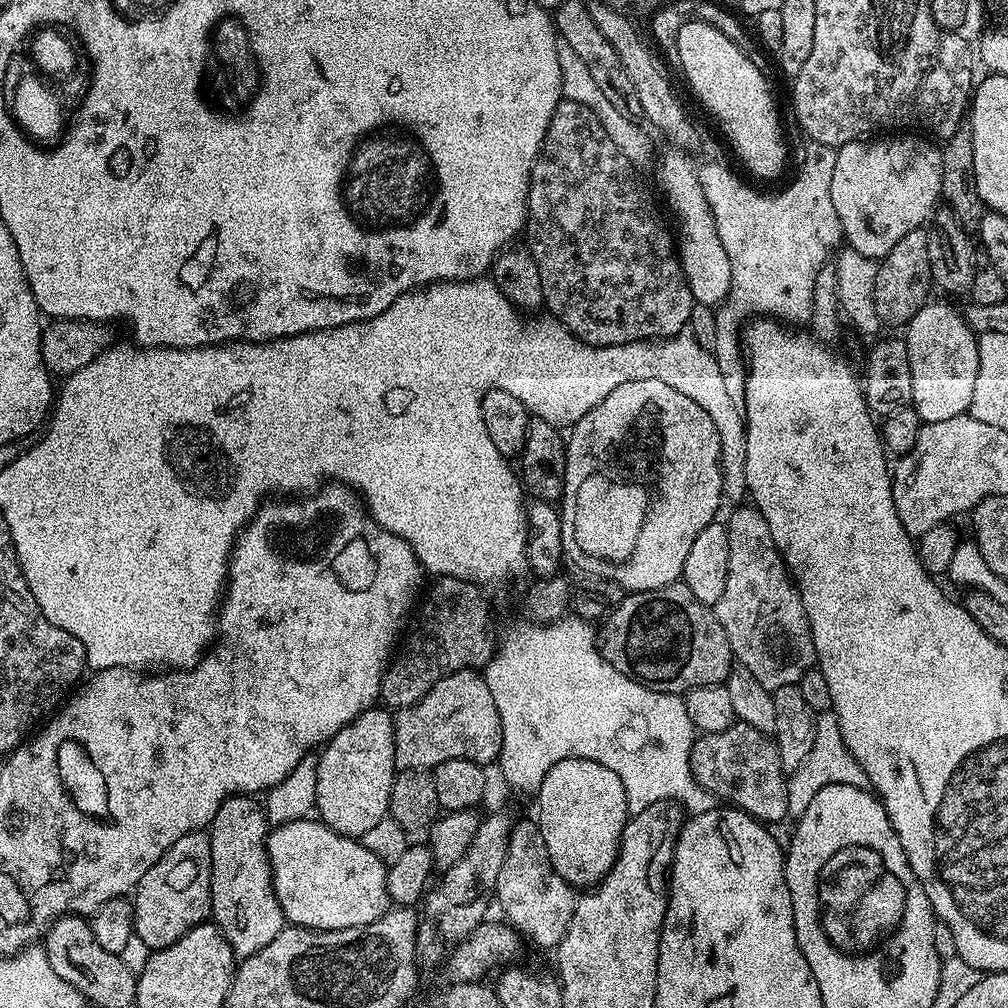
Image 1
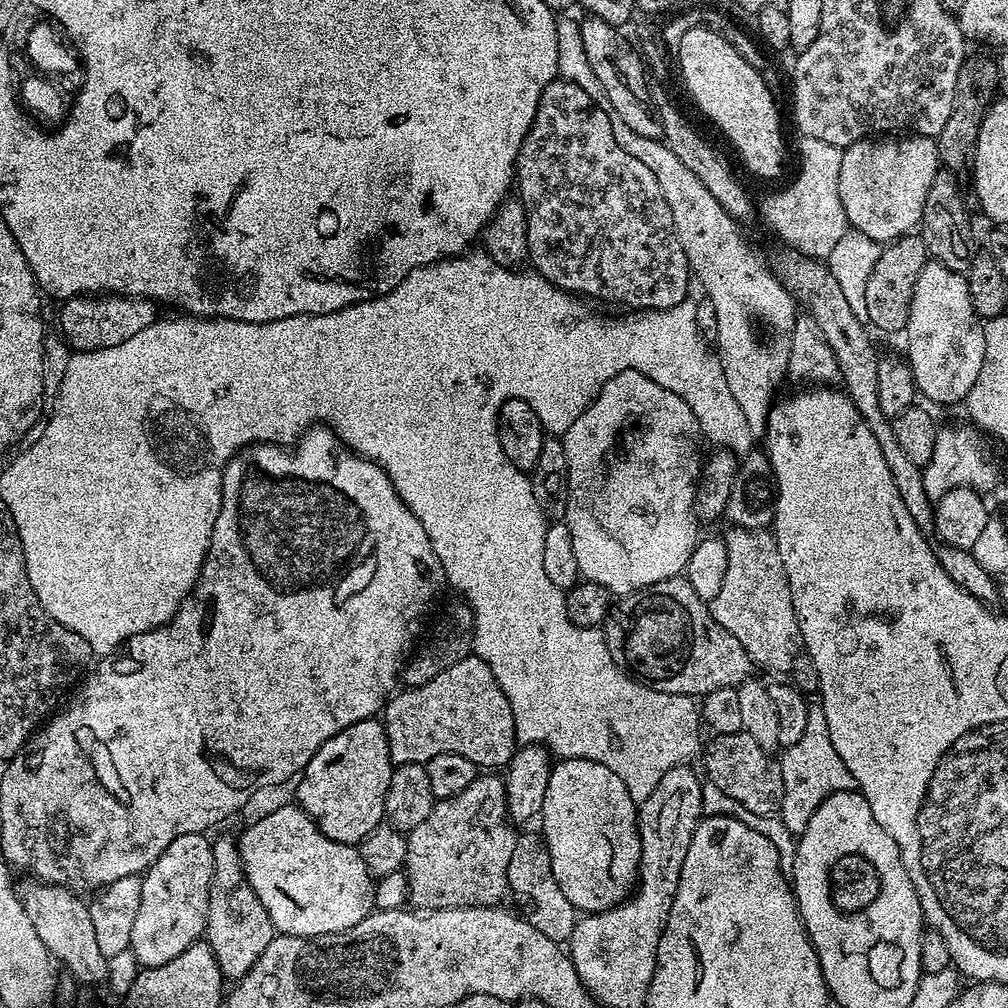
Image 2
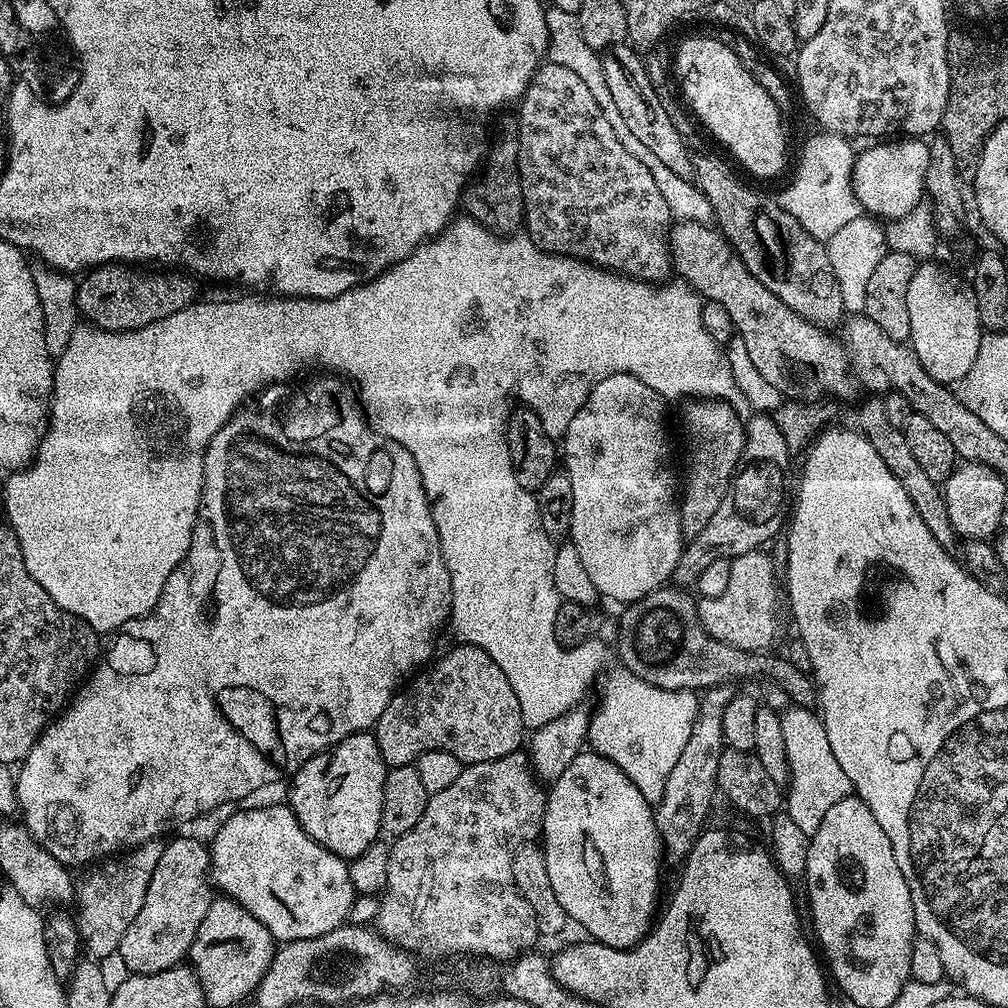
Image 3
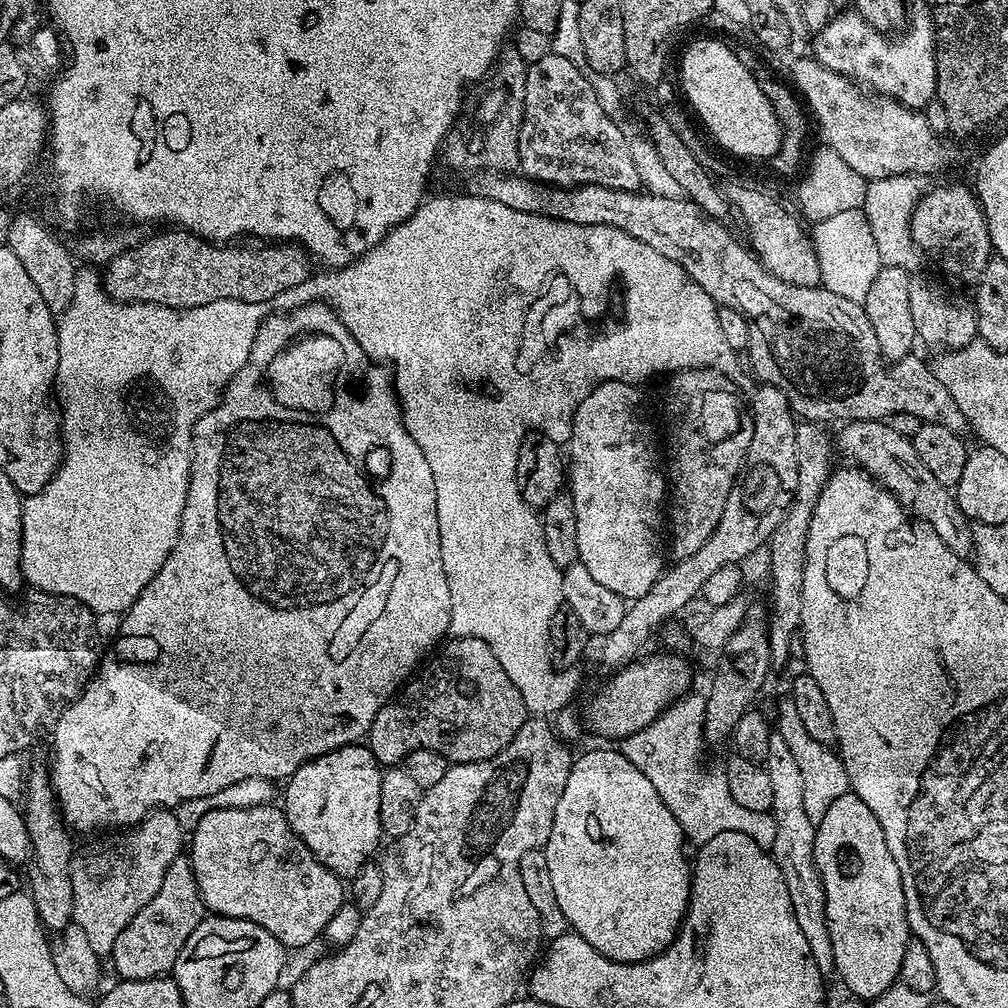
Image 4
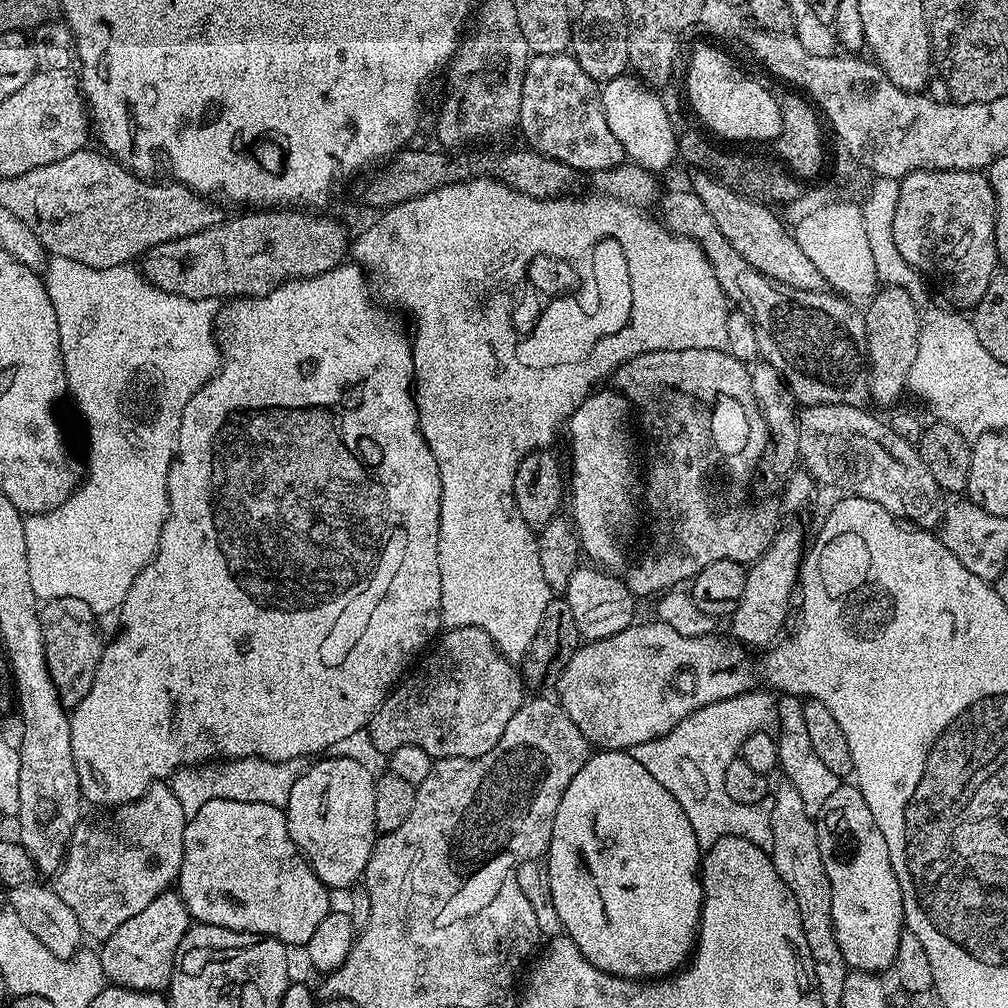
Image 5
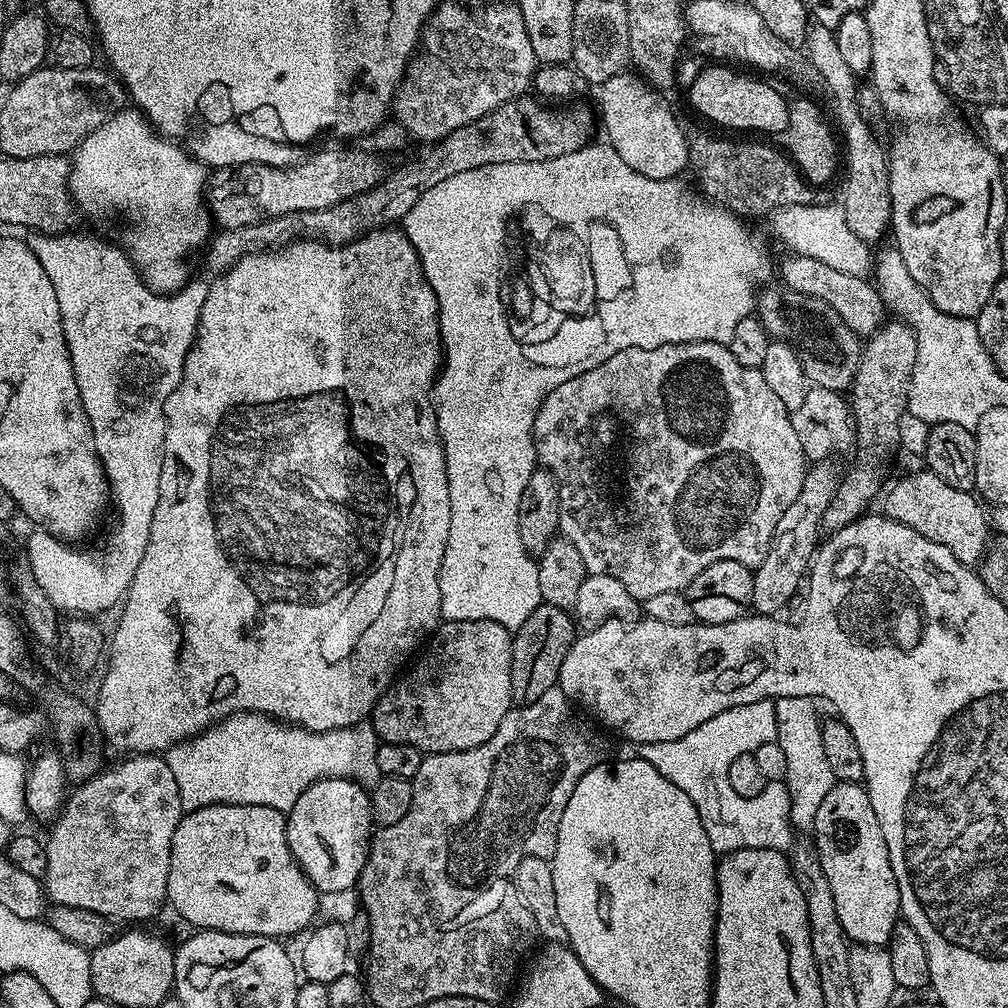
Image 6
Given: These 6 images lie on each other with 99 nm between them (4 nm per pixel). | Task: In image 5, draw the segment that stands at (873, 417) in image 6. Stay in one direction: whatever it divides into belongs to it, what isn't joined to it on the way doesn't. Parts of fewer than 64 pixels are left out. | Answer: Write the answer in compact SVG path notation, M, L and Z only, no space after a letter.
M884 286L867 301L863 314L868 351L868 395L880 404L896 404L908 388L910 366L918 355L921 309L905 288Z

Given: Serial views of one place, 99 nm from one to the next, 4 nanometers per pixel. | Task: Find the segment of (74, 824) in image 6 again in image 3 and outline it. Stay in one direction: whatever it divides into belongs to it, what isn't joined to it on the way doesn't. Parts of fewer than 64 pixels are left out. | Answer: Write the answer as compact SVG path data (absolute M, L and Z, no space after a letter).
M163 839L151 840L137 848L105 858L91 870L85 871L88 873L81 884L79 881L74 900L77 905L80 903L80 943L89 957L106 958L119 952L122 934L126 934L130 922L138 918L138 910L142 910L146 902L150 878L154 878L154 868L158 866L158 858L162 858L164 845Z

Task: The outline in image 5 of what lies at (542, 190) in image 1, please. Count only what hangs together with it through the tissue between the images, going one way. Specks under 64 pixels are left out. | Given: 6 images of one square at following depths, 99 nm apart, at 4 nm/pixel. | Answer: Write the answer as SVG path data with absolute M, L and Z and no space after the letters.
M568 52L532 56L522 82L522 106L518 125L519 131L524 131L524 140L528 143L525 145L531 151L570 166L577 173L599 174L625 163L623 147L618 139L614 138L614 133L606 122L600 91L601 85L597 80L590 78L590 74L586 74L586 70L582 70L582 66L578 66L576 59Z

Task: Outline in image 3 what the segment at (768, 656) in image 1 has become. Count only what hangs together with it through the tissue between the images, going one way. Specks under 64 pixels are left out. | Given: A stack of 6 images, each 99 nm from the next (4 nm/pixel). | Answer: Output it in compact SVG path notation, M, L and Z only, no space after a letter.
M757 550L742 554L735 561L732 573L730 574L730 586L718 598L703 598L697 603L698 618L706 630L718 642L726 642L735 648L741 648L747 652L762 652L771 649L775 642L776 635L780 632L780 600L782 604L782 592L776 589L776 568L771 555L767 551Z

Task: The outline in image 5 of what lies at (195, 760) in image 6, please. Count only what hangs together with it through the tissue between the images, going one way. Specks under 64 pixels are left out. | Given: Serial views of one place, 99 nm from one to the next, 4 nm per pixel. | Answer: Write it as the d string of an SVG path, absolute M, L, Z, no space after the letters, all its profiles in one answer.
M229 760L215 766L189 766L177 768L170 777L174 798L182 805L185 817L191 818L206 802L226 798L234 802L262 802L266 806L287 809L290 790L300 776L301 765L282 760Z

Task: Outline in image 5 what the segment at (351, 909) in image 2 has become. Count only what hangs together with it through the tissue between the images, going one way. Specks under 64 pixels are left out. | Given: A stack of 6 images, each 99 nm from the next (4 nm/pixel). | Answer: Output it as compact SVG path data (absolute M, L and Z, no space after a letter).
M218 798L217 800L211 800L203 804L198 810L198 814L194 814L185 823L184 853L182 854L182 866L180 867L180 875L178 877L178 891L182 902L186 906L189 917L195 923L222 926L230 930L249 932L250 934L258 934L259 936L269 936L275 940L280 940L285 946L293 946L292 944L307 946L314 934L315 928L318 926L318 922L322 922L322 918L326 918L326 914L330 910L330 904L328 904L330 889L316 877L314 870L308 864L308 860L300 852L300 847L290 838L288 817L285 809L266 806L262 802L251 804L250 802L234 802L226 798Z

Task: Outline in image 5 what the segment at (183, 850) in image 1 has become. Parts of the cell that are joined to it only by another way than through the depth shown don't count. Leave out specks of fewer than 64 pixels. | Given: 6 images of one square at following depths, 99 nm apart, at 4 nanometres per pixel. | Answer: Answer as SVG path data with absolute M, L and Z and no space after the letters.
M179 891L163 892L146 910L122 922L122 926L99 945L105 981L118 988L163 993L171 985L176 951L189 927L190 917Z

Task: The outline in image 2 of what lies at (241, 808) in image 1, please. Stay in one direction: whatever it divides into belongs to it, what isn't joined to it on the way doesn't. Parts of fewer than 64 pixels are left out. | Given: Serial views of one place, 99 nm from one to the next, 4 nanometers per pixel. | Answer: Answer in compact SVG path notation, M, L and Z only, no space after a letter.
M228 836L215 837L212 840L212 853L214 874L210 878L206 942L218 962L220 973L235 982L246 975L258 958L262 958L262 950L270 946L274 929L266 906L258 902L258 894L254 894L250 882L244 876L239 843L233 837L232 840Z

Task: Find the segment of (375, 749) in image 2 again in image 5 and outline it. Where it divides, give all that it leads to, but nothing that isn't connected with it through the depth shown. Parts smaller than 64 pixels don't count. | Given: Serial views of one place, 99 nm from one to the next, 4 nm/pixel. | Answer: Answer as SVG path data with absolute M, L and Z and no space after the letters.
M332 756L327 758L317 759L309 768L305 767L301 771L300 776L294 782L294 790L290 790L290 798L288 799L288 807L286 809L286 815L288 817L288 829L290 830L290 838L295 844L300 847L300 852L308 860L309 866L314 870L316 875L322 883L324 883L328 889L336 890L336 888L351 889L353 885L357 883L363 877L366 866L368 865L368 859L372 853L372 848L376 845L378 839L378 831L375 824L374 814L374 802L375 802L375 784L377 777L372 774L371 770L367 768L360 760L355 760L352 756Z

